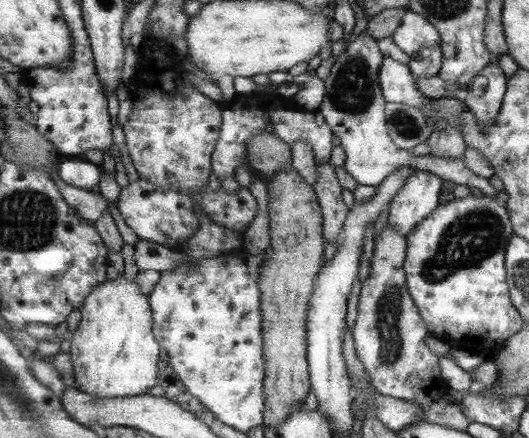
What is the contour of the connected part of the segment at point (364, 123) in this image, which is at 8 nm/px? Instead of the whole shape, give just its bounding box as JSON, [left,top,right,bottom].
[319,31,495,199]

